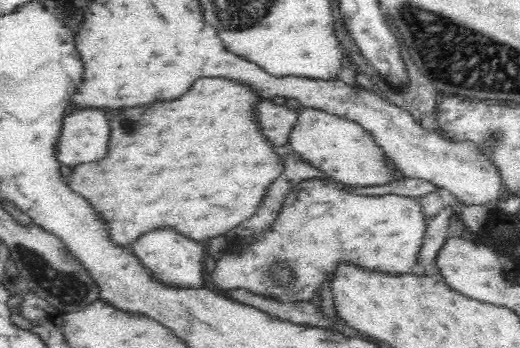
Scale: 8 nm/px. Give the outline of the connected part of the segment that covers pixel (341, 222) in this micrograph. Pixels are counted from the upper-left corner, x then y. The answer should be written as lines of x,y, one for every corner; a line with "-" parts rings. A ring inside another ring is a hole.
327,178
303,181
289,192
275,225
263,237
259,237
241,257
225,255
225,259
221,257
217,261
217,267
210,275
213,285
218,289
247,289
257,295
265,295
279,301
307,301
325,281
333,279
333,271
339,261
349,259
351,263
359,265
359,268
367,268
391,276
410,273
417,265
419,250
426,234
426,227
429,225
418,201
419,198
397,194
357,195
342,184
-
275,261
287,263
287,267
293,269
295,275
293,287
289,289
275,287
275,279
269,273
269,265

